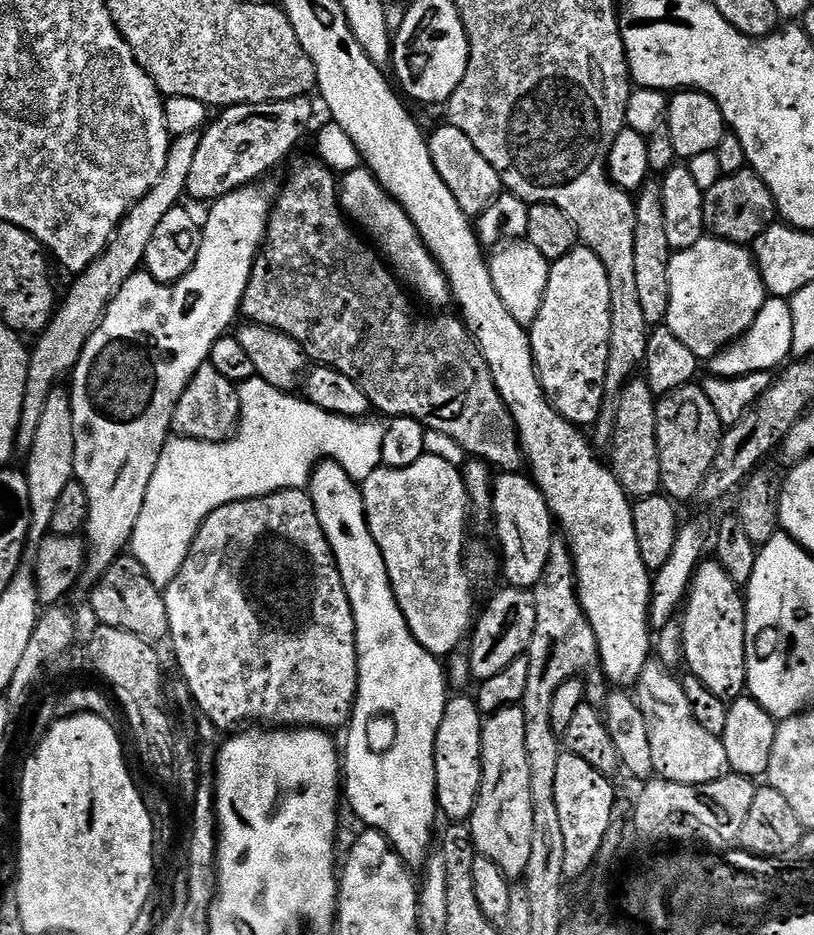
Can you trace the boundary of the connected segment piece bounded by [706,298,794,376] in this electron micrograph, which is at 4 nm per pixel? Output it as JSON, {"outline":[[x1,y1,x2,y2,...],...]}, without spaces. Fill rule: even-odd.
{"outline":[[768,298,744,335,733,340,717,356,707,361,706,368,713,376,745,376,751,372,772,372,792,356,793,342,794,318,791,303,784,298]]}

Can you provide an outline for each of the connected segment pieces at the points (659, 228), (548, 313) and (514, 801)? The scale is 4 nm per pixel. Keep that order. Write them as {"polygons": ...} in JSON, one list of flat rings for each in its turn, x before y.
{"polygons":[[[656,182,645,183,635,197,636,202,636,249,634,250,634,271,638,286,638,299,642,304,642,314,646,314,646,322,649,326,660,326,668,319,668,307,670,306,670,282,668,281,668,258,670,249,666,242,666,222,662,219,662,202,660,201,660,186]],[[577,246,571,248,566,255,555,257,551,261,548,269,546,294,544,295,544,301,538,310,536,319,530,325,530,335,532,337,532,357,536,363,536,373,540,375,540,384,544,388,544,393,548,395,549,404,555,408,559,416,566,418,574,425,595,425,596,421,600,418,602,409,605,407,604,399,606,399,606,393,604,391,604,383,606,382,606,362,610,358,610,281,606,279,606,266,602,266,598,254,591,252,587,246]],[[513,706,491,713,482,730,482,782,470,821,477,853,509,881,523,877,530,866,530,846,534,843,534,801,530,798,530,758,526,758,526,718,523,707]]]}

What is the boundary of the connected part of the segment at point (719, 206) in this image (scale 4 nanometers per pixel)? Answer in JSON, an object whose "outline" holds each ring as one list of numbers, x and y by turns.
{"outline":[[751,167,738,170,738,174,721,175,714,186,704,189,704,227,718,240,755,245,756,239,774,223,777,216,776,203,766,182]]}

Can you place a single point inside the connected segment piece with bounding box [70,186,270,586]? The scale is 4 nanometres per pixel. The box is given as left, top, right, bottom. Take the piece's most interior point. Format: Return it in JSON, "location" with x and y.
{"location":[153,337]}

